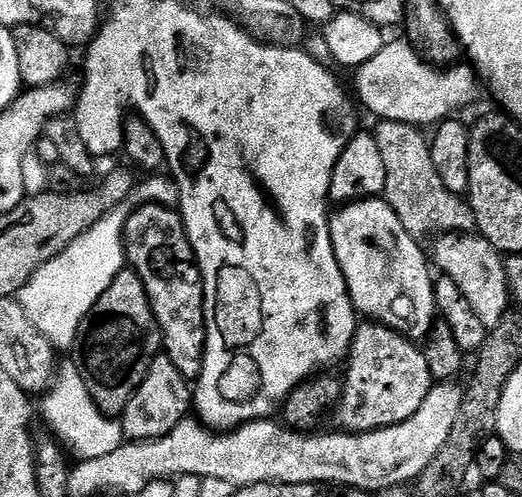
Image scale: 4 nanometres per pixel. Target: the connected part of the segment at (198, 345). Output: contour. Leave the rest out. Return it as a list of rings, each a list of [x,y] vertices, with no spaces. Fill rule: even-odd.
[[[147,204],[138,205],[129,214],[129,218],[125,220],[125,259],[128,268],[135,270],[139,275],[139,279],[143,281],[143,287],[147,291],[147,299],[151,311],[155,315],[157,325],[161,328],[161,343],[163,346],[164,356],[171,359],[171,363],[175,363],[175,368],[179,370],[179,375],[183,375],[190,383],[196,382],[203,371],[203,363],[205,362],[205,340],[207,339],[207,331],[205,330],[205,284],[201,278],[201,268],[197,266],[197,256],[193,254],[193,248],[189,242],[189,236],[185,230],[185,221],[182,219],[177,209],[168,209],[162,205]]]

